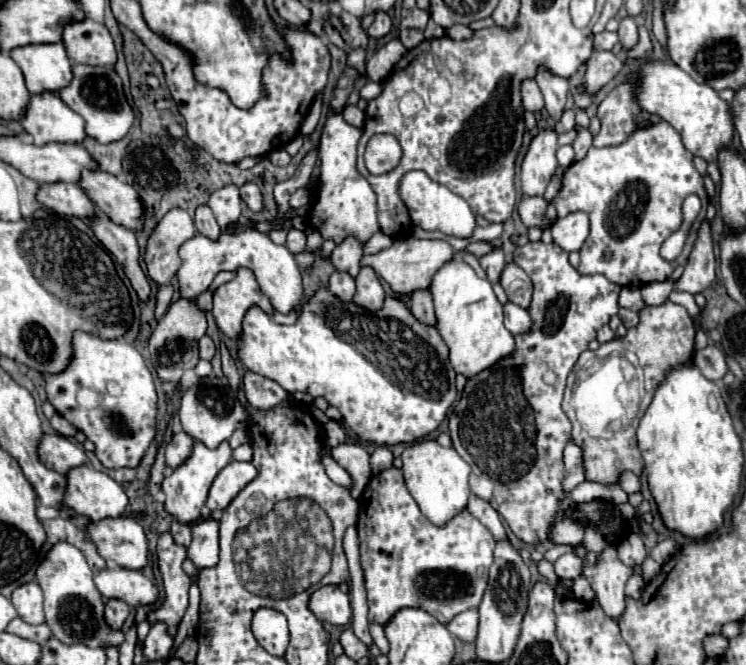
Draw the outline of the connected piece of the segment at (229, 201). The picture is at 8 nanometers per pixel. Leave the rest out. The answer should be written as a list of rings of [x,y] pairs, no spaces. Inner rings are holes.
[[[228,185],[222,187],[220,191],[214,191],[210,195],[208,207],[212,209],[218,225],[226,231],[226,233],[234,233],[234,227],[240,219],[240,195],[238,195],[238,187]]]

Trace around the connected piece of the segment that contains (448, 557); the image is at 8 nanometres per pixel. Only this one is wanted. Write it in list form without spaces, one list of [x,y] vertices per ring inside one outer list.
[[[390,467],[368,481],[360,497],[358,537],[360,537],[360,563],[364,569],[368,609],[370,609],[368,623],[386,625],[400,609],[418,607],[418,609],[430,611],[430,615],[438,623],[446,625],[456,615],[468,609],[476,609],[480,605],[488,585],[488,569],[494,561],[492,557],[492,551],[496,547],[494,537],[468,511],[458,513],[446,527],[434,527],[420,513],[418,503],[408,493],[400,469]]]

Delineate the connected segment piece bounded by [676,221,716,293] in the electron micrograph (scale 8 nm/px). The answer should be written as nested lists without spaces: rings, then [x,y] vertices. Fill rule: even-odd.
[[[702,221],[694,249],[688,259],[688,265],[686,265],[680,281],[676,283],[676,289],[700,293],[714,281],[714,277],[716,277],[716,257],[714,257],[710,223]]]

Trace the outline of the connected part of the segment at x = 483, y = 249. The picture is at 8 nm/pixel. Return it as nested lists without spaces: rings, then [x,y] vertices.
[[[476,241],[476,243],[468,243],[466,245],[466,253],[472,253],[472,255],[476,255],[476,257],[482,257],[482,255],[486,255],[486,253],[490,253],[494,249],[494,245],[490,243],[490,241]]]

